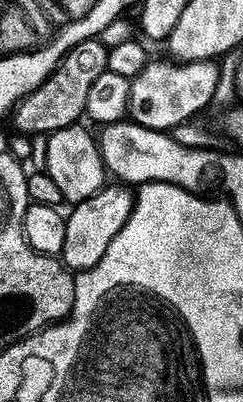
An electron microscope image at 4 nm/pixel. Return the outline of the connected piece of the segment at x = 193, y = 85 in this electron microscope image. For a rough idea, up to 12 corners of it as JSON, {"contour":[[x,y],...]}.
{"contour":[[152,60],[131,82],[130,120],[178,131],[216,104],[214,60]]}

